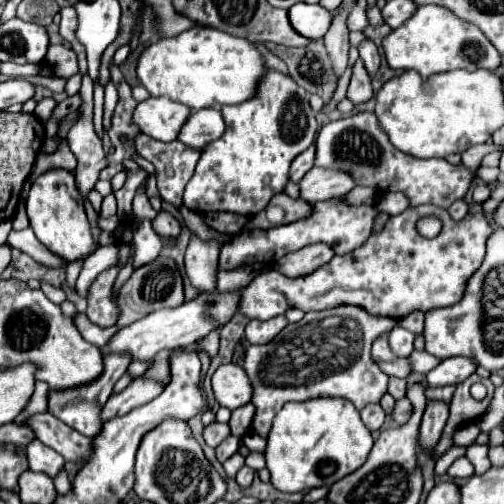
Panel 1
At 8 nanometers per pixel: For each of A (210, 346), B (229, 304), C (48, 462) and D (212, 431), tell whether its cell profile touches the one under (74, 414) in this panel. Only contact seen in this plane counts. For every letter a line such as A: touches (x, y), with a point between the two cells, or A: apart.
A: apart
B: touches (119, 353)
C: apart
D: apart

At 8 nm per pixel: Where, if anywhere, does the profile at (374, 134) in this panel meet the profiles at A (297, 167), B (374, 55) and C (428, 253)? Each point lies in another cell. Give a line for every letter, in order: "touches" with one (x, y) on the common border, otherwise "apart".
A: touches (314, 154)
B: apart
C: touches (429, 204)

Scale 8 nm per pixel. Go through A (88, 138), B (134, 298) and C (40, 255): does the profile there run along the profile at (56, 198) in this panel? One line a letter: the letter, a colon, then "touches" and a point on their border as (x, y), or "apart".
A: touches (78, 186)
B: apart
C: touches (44, 245)

